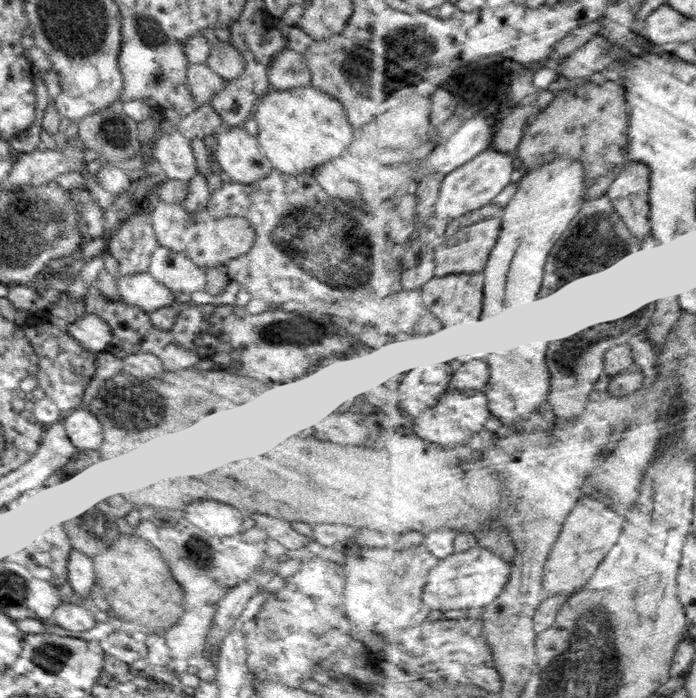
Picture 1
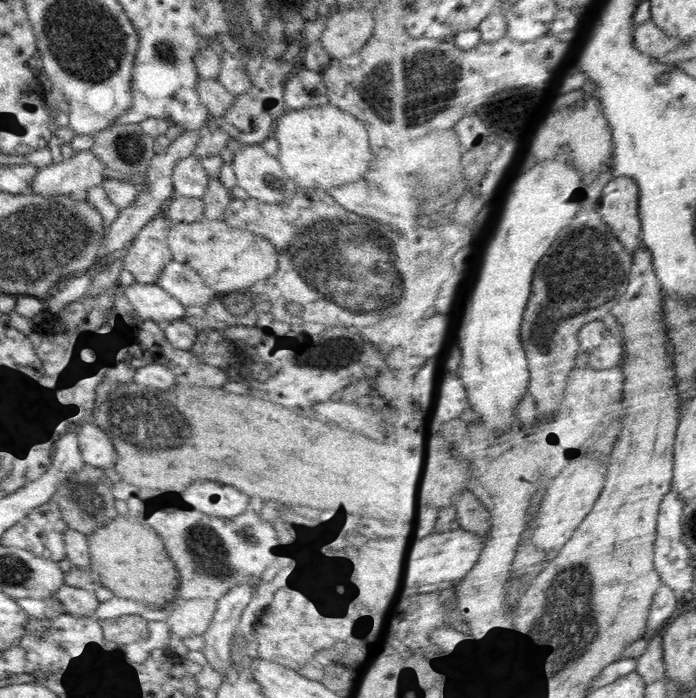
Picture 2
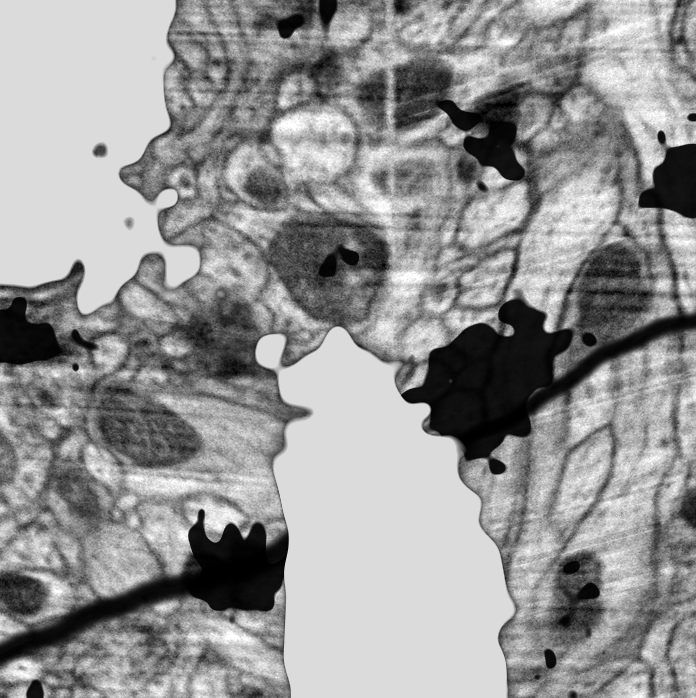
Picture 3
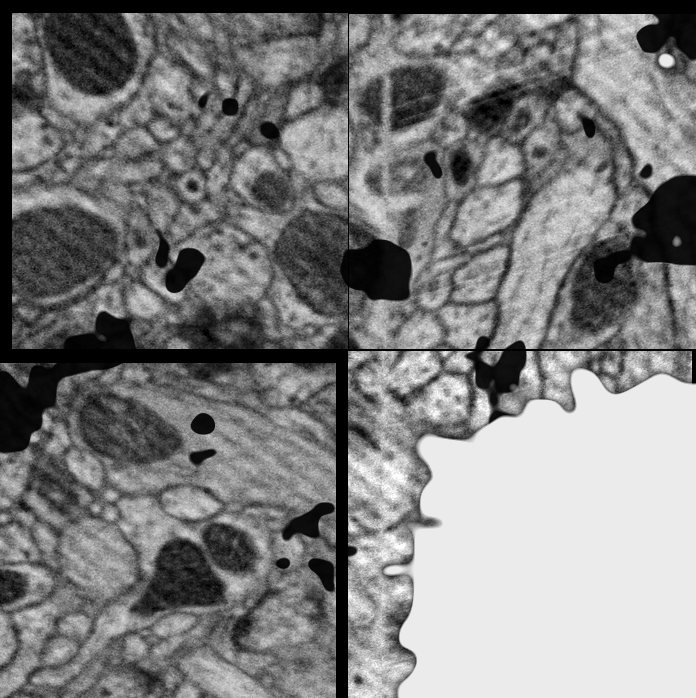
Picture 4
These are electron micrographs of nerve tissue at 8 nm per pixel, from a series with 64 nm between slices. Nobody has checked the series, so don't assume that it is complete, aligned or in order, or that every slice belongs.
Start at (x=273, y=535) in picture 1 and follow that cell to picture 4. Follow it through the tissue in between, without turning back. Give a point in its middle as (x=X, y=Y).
(x=289, y=550)

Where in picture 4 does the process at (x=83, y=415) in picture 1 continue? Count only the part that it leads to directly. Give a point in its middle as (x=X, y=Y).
(x=84, y=468)

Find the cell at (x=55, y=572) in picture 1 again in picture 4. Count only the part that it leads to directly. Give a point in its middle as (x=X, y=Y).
(x=9, y=544)

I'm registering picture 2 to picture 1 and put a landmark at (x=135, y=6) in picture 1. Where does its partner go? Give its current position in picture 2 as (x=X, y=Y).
(x=148, y=26)

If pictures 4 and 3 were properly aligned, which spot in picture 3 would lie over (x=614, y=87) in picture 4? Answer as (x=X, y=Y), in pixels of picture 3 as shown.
(x=619, y=86)

